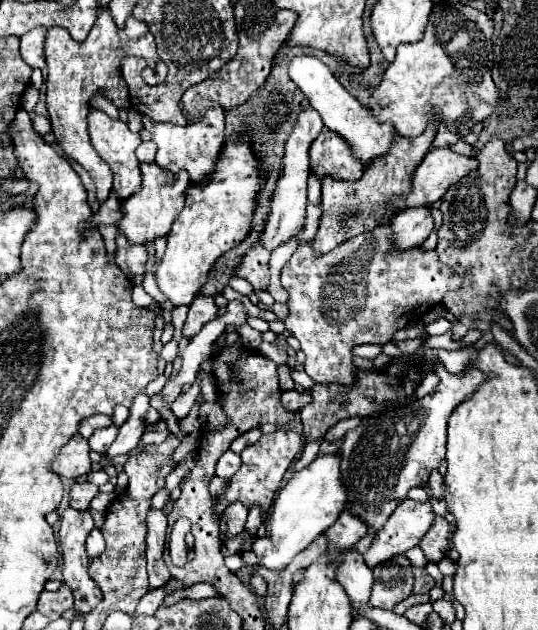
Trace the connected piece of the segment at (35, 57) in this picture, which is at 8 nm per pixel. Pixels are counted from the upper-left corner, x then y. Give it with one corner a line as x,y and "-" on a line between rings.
39,26
21,36
21,56
23,56
23,60
25,60
31,68
41,68
41,70
45,70
43,38
45,38
45,30
39,28

